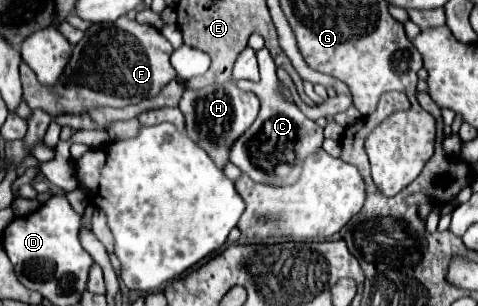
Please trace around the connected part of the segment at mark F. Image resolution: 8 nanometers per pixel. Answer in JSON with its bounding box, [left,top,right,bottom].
[20,16,176,118]

